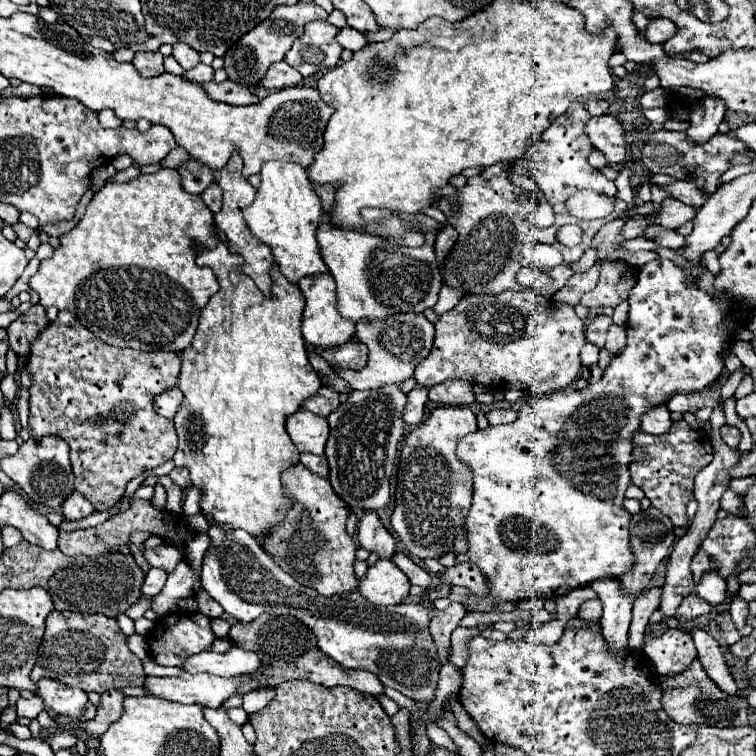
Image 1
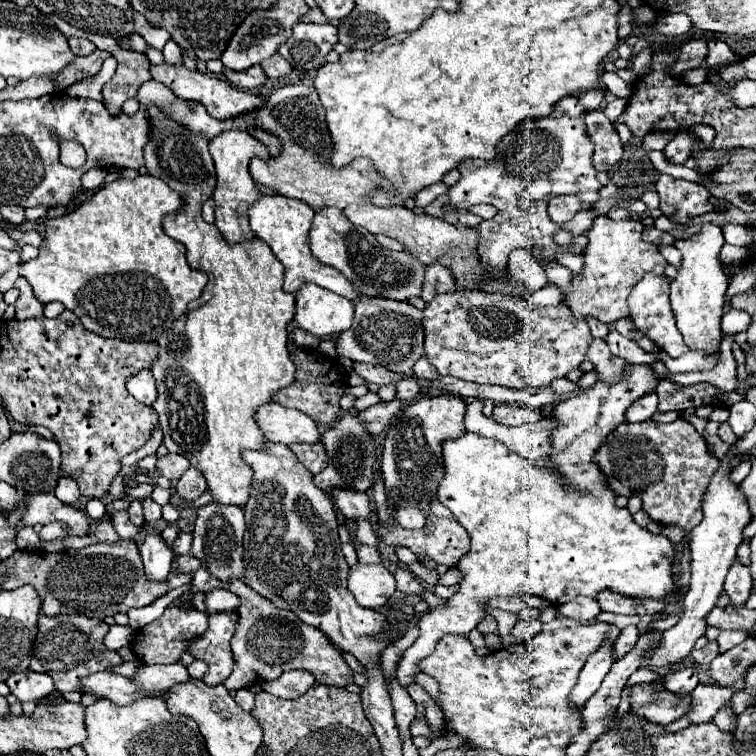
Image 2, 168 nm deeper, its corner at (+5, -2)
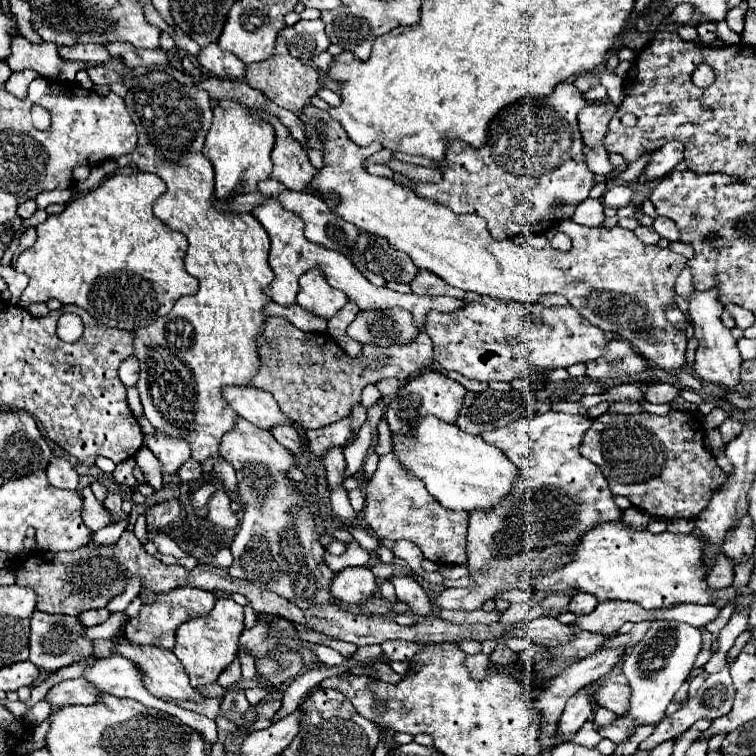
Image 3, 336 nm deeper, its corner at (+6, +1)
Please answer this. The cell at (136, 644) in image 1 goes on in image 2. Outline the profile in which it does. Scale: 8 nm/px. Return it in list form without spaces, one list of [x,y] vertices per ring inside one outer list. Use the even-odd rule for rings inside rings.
[[[112,625],[108,635],[104,637],[104,645],[108,649],[122,649],[122,647],[130,647],[132,643],[132,629],[130,627],[122,627],[122,625]]]

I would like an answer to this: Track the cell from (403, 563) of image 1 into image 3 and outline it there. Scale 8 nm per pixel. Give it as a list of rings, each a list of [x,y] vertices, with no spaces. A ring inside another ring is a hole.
[[[545,412],[533,418],[523,418],[517,424],[509,424],[505,428],[485,432],[483,440],[487,444],[497,446],[519,470],[519,476],[513,482],[511,492],[489,512],[483,510],[473,510],[469,514],[469,532],[467,532],[467,568],[469,576],[473,580],[471,586],[467,588],[449,588],[443,590],[437,600],[431,600],[423,586],[415,578],[393,578],[391,584],[395,586],[397,600],[409,604],[411,612],[417,616],[429,616],[433,606],[437,604],[439,608],[447,610],[477,610],[481,604],[489,598],[495,598],[497,594],[505,590],[525,590],[533,592],[535,590],[535,576],[541,576],[543,572],[557,570],[573,560],[573,548],[581,540],[585,532],[591,528],[603,524],[603,522],[619,522],[623,510],[617,508],[613,502],[613,494],[607,486],[607,480],[603,478],[601,470],[583,458],[579,454],[579,444],[587,428],[591,426],[591,418],[587,416],[571,416],[571,414],[557,414],[557,412]],[[543,548],[555,548],[555,554],[525,554],[533,550],[543,550]]]

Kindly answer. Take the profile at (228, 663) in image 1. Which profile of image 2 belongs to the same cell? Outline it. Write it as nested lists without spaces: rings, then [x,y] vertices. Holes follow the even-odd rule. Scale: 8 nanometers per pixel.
[[[182,663],[140,665],[134,677],[136,677],[136,683],[144,687],[144,691],[156,691],[156,687],[174,687],[180,683],[188,683],[192,679],[188,673],[188,667]]]

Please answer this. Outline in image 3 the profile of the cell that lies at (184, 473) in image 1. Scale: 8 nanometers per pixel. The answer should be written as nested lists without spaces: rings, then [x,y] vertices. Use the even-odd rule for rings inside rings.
[[[155,430],[155,436],[145,434],[143,444],[161,460],[163,474],[173,474],[179,470],[179,466],[191,456],[189,444],[183,438],[171,438],[163,432]]]

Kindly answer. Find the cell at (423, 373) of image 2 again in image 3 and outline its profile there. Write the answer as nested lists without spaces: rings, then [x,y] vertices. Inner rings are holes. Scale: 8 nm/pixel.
[[[267,318],[257,340],[257,354],[259,354],[261,366],[251,378],[251,384],[271,392],[281,412],[303,428],[323,428],[337,420],[347,418],[353,406],[361,402],[361,390],[367,384],[377,384],[383,378],[397,378],[399,382],[405,382],[415,372],[421,372],[433,366],[433,346],[431,346],[431,338],[425,332],[419,332],[407,344],[389,344],[387,348],[377,346],[377,344],[363,344],[361,356],[353,358],[335,340],[331,340],[329,334],[303,332],[285,318]]]

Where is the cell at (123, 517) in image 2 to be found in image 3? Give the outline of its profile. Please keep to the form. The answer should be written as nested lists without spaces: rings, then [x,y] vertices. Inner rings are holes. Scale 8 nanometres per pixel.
[[[109,492],[103,500],[103,506],[111,512],[111,514],[121,514],[121,502],[123,498],[117,494],[117,492]]]

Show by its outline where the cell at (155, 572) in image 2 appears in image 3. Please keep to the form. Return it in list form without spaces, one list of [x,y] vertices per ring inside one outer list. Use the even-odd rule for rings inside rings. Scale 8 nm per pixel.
[[[169,498],[147,510],[147,524],[153,530],[163,530],[167,524],[171,524],[179,518],[179,512],[181,512],[179,502],[175,498]]]

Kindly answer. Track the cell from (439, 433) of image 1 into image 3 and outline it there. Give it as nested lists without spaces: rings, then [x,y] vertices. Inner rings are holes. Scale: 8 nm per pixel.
[[[425,370],[423,374],[411,376],[407,380],[407,384],[401,386],[397,390],[397,394],[393,396],[393,400],[387,404],[385,416],[387,416],[391,432],[393,434],[405,434],[405,432],[409,432],[417,424],[417,420],[421,420],[427,414],[433,414],[439,420],[445,420],[445,422],[453,424],[455,416],[457,416],[457,412],[459,412],[459,408],[463,404],[465,392],[467,390],[459,382],[447,378],[439,370]]]

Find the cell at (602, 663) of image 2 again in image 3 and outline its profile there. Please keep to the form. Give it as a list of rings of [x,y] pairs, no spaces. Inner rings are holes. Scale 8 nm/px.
[[[595,684],[581,688],[575,696],[571,696],[571,700],[567,700],[567,706],[559,718],[559,728],[557,728],[557,732],[565,740],[573,740],[577,730],[591,718],[591,712],[593,712],[591,692],[595,692]]]

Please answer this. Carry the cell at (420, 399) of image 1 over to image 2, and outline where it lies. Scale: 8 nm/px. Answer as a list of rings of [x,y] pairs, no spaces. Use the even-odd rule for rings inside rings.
[[[396,397],[396,399],[388,401],[388,403],[378,403],[378,405],[372,405],[370,409],[366,409],[366,411],[362,411],[360,419],[366,421],[372,435],[380,435],[380,433],[388,431],[390,421],[402,411],[402,407],[404,407],[402,399]]]

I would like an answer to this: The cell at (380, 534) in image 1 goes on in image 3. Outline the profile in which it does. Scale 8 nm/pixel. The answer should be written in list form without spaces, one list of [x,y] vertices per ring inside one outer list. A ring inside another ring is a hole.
[[[329,448],[323,456],[321,462],[327,470],[327,482],[331,488],[339,486],[343,482],[343,470],[345,470],[345,458],[343,458],[343,448]]]

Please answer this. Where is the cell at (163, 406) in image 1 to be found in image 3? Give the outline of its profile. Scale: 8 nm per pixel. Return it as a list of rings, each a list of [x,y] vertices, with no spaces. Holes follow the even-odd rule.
[[[135,356],[125,358],[121,362],[121,366],[119,366],[119,378],[121,378],[121,382],[127,384],[127,386],[135,386],[137,374],[139,374],[139,360],[135,360]]]

